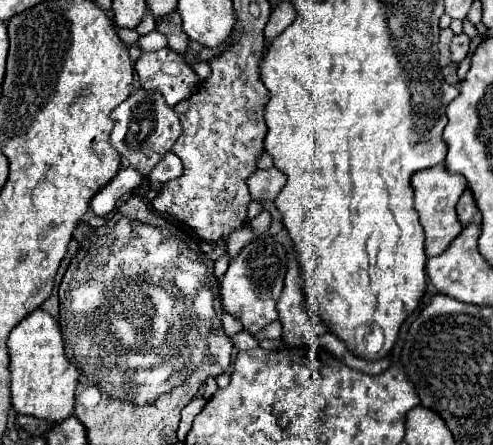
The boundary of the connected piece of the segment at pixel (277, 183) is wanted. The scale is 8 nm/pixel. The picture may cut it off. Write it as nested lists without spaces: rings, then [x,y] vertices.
[[[278,168],[256,170],[248,180],[252,200],[274,200],[286,184],[286,174]]]

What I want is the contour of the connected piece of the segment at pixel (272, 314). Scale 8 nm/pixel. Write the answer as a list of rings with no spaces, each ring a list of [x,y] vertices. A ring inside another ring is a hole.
[[[270,234],[260,236],[246,244],[242,252],[230,262],[226,274],[220,280],[220,298],[224,304],[224,310],[232,316],[236,316],[242,326],[256,334],[266,324],[278,320],[278,298],[284,288],[284,276],[286,276],[286,250],[284,246]]]

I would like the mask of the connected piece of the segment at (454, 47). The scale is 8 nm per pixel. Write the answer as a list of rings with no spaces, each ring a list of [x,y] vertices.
[[[456,34],[452,38],[450,50],[452,50],[452,62],[460,64],[466,58],[466,54],[470,52],[470,38],[466,34]]]

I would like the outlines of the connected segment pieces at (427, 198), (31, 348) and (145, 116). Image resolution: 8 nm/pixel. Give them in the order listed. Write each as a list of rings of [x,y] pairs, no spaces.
[[[438,164],[434,168],[426,168],[426,170],[416,172],[412,176],[412,188],[414,188],[414,206],[416,206],[416,212],[420,214],[420,224],[426,234],[426,240],[424,240],[426,254],[438,256],[450,246],[450,242],[464,228],[458,222],[456,204],[458,204],[458,198],[462,196],[462,192],[466,190],[466,180],[462,178],[462,174],[452,174],[446,170],[444,164]]]
[[[34,310],[28,314],[8,338],[10,350],[10,390],[12,406],[18,414],[62,422],[74,414],[78,370],[64,356],[64,342],[56,320],[44,312]]]
[[[136,90],[132,92],[116,110],[114,110],[114,130],[110,136],[110,144],[118,150],[120,156],[128,158],[134,168],[142,174],[150,174],[150,170],[160,162],[160,158],[172,150],[178,140],[182,128],[178,116],[172,106],[166,106],[166,100],[160,92],[154,90]]]

